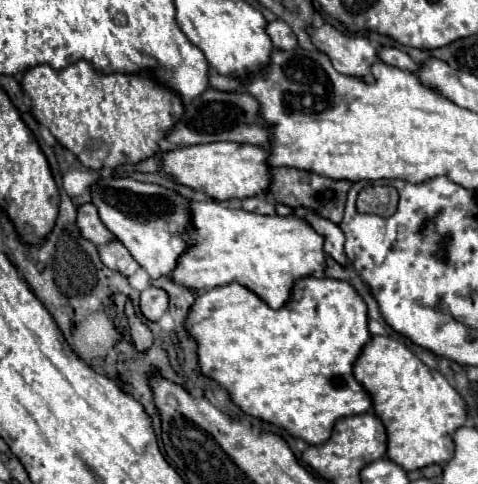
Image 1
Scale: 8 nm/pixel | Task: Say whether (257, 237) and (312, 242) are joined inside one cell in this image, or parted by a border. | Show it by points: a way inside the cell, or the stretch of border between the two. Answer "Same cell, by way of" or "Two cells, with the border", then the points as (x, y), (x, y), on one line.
Same cell, by way of (284, 239)

